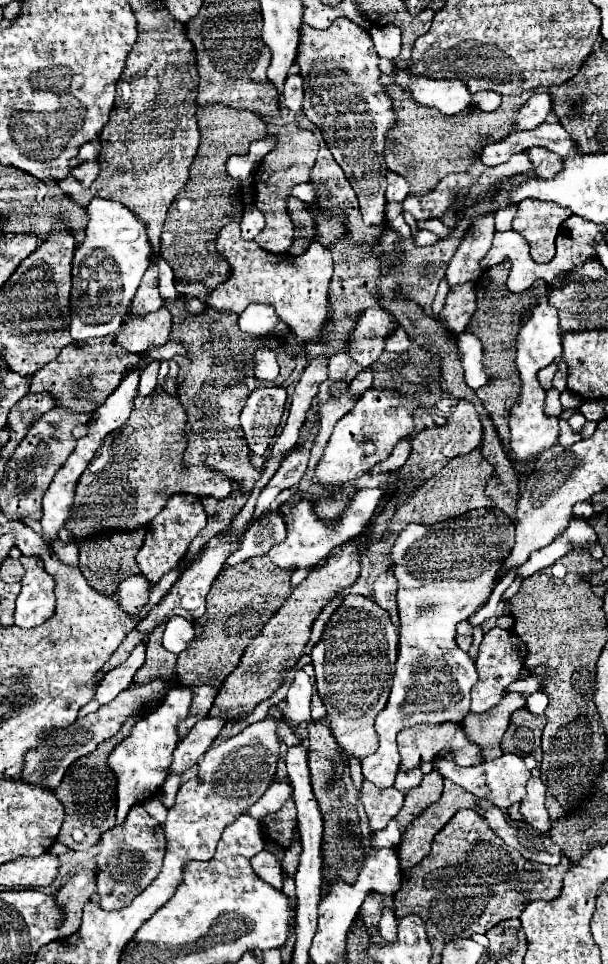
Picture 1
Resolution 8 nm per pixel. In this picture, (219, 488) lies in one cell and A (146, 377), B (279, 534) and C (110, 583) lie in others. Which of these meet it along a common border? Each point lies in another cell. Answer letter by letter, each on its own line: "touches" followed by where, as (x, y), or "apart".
A: touches (148, 393)
B: apart
C: touches (111, 530)

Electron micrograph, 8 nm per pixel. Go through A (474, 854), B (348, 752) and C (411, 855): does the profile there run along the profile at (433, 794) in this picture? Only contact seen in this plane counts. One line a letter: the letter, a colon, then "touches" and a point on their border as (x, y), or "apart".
A: apart
B: apart
C: touches (426, 807)

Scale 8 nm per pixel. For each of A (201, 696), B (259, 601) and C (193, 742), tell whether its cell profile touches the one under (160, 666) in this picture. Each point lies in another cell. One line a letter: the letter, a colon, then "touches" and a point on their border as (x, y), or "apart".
A: apart
B: touches (175, 669)
C: apart

